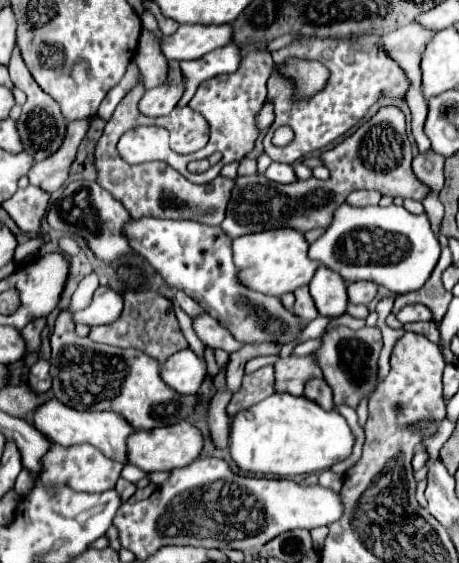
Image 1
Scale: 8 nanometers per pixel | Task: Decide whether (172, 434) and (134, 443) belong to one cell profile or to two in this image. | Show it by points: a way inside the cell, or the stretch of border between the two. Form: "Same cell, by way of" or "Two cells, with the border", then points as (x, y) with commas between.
Same cell, by way of (154, 454)

